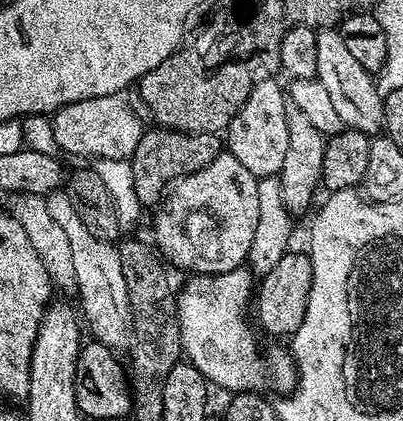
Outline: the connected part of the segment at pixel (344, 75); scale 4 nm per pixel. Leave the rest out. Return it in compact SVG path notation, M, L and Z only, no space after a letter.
M322 28L316 33L318 42L318 70L316 79L326 86L326 94L334 101L334 110L342 118L345 129L353 132L365 132L372 138L384 128L384 96L382 95L373 73L367 72L350 54L350 46L346 46L343 31L336 28Z

